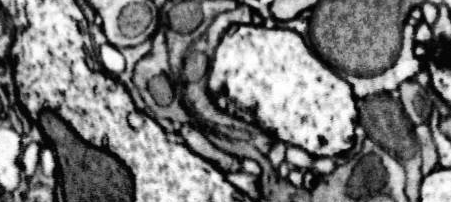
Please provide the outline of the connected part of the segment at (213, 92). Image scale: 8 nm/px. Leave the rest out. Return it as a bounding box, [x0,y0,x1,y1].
[208,25,358,157]

